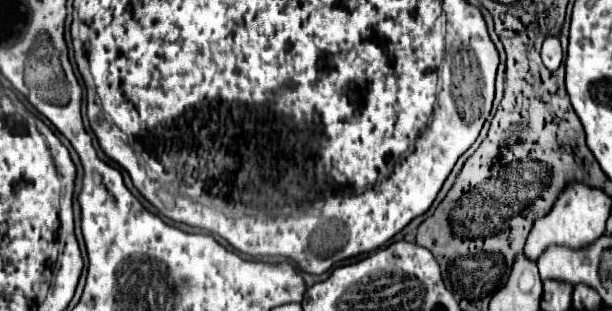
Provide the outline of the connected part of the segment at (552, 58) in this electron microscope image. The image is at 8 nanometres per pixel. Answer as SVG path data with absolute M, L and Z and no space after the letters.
M546 38L542 44L542 62L548 70L556 70L562 62L562 48L558 38Z

